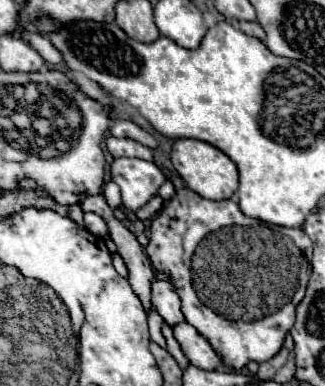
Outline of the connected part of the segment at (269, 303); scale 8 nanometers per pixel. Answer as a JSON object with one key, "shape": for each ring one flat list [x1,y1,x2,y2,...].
{"shape":[[182,188,152,218,148,234,150,244,146,246,146,252,154,270,170,276,170,282,182,300,186,322,208,340,224,364,232,370,242,370,252,360,260,364,278,354,286,332,294,324,296,304,304,298,302,280,298,286,304,252,300,252,278,226,246,218,232,200,212,202,200,198,188,188]]}

